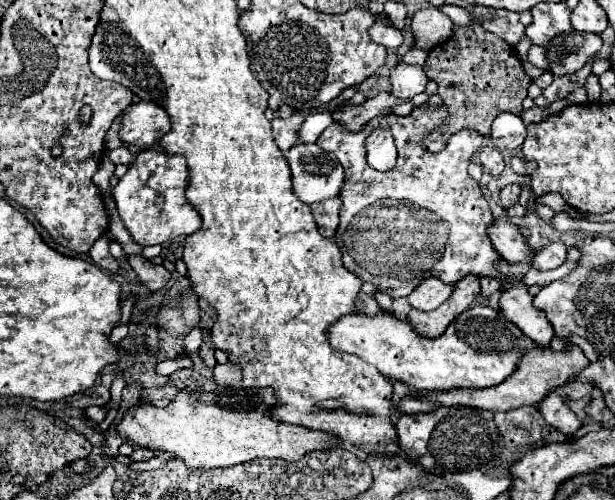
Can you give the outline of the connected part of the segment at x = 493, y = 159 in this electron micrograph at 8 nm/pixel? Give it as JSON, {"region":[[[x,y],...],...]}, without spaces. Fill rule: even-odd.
{"region":[[[483,146],[481,152],[479,152],[479,160],[483,164],[483,168],[493,174],[493,176],[499,176],[503,172],[503,154],[497,150],[497,148],[491,148],[491,146]]]}

